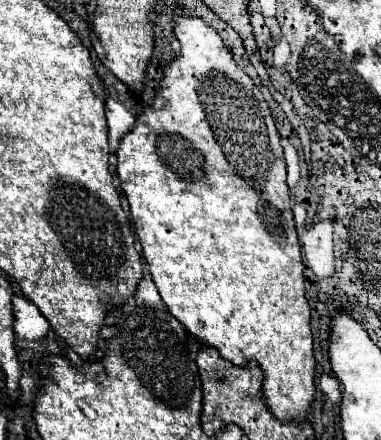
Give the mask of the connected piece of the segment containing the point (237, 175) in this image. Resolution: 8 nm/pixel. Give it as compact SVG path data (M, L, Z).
M181 16L175 18L175 36L181 42L181 54L173 62L169 62L157 98L137 118L133 130L121 140L117 150L117 174L129 202L129 212L133 216L133 226L143 248L147 270L151 272L153 282L167 310L199 342L203 342L209 348L215 348L221 354L221 358L237 366L245 366L247 362L255 360L263 370L261 394L265 396L263 400L271 410L271 414L281 422L301 424L307 422L307 410L315 400L315 366L309 364L309 356L315 358L315 352L313 352L313 334L311 334L311 306L305 298L305 278L303 278L305 266L301 258L301 244L297 238L293 214L287 216L285 222L285 158L283 158L283 148L279 144L279 134L263 94L253 84L253 80L235 64L231 52L225 48L219 34L211 26L207 26L195 16Z

